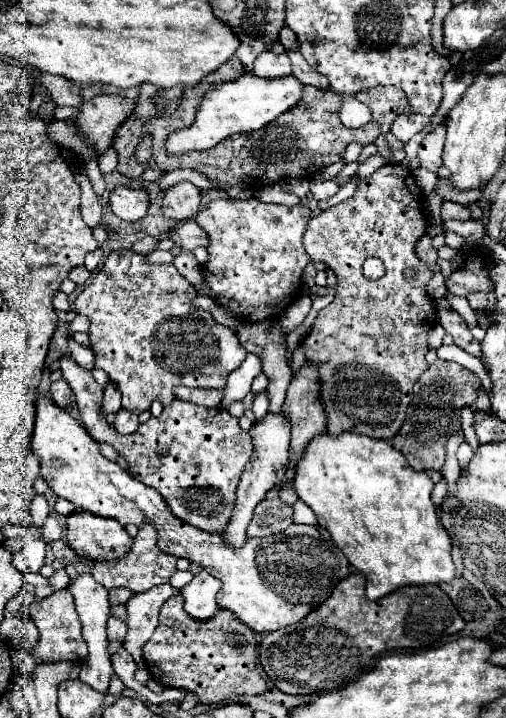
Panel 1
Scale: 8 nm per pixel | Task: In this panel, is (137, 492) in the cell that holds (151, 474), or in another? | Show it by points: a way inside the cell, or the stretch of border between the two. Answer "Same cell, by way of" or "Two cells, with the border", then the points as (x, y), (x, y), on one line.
Two cells, with the border (127, 470), (134, 479), (141, 481), (148, 487), (152, 487), (152, 489), (156, 489), (164, 498), (165, 504), (168, 505), (172, 513)

